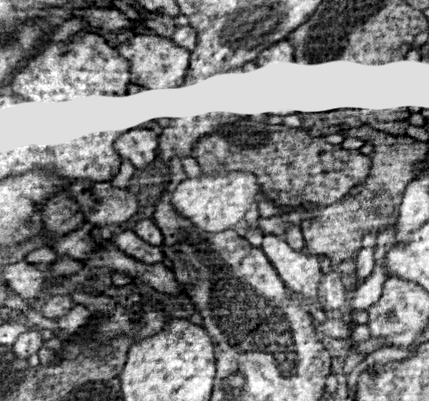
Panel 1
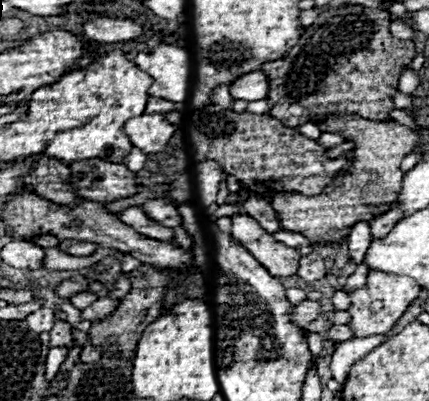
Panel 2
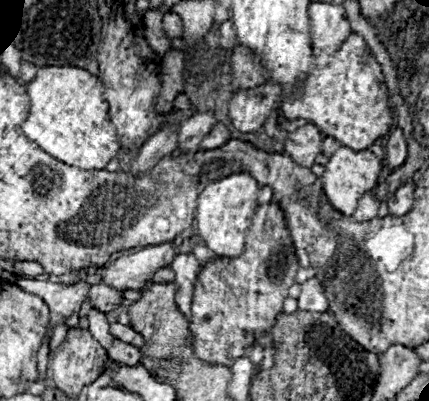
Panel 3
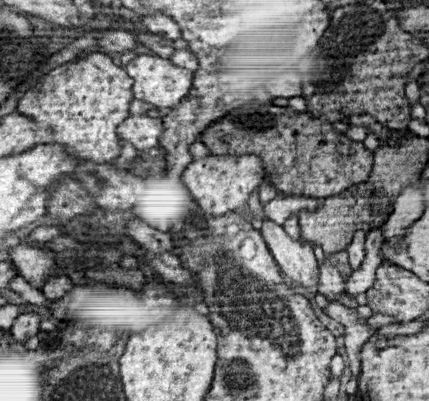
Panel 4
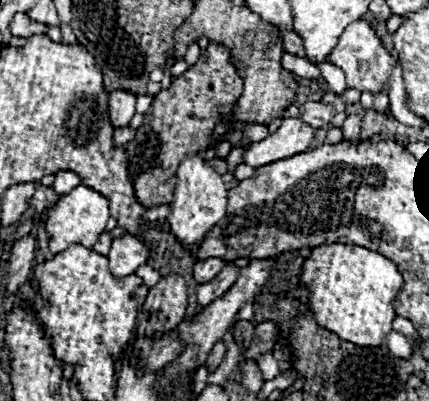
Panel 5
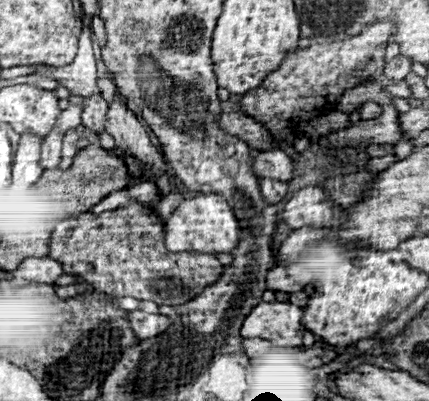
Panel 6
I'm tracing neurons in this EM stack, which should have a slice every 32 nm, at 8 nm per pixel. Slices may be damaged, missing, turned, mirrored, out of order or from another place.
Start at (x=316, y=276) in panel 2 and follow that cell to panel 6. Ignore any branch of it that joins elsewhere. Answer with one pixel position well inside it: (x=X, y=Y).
(x=93, y=113)

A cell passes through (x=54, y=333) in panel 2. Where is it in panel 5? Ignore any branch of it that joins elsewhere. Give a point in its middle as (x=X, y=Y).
(x=294, y=400)

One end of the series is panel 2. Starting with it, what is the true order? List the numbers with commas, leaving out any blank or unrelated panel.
2, 5, 1, 4, 3, 6

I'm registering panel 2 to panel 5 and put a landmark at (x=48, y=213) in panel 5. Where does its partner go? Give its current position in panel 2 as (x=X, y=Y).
(x=174, y=42)

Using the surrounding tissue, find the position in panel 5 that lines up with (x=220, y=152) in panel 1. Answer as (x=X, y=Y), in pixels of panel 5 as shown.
(x=155, y=177)

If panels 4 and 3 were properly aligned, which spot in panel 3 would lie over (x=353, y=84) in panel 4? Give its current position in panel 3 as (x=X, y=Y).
(x=303, y=356)

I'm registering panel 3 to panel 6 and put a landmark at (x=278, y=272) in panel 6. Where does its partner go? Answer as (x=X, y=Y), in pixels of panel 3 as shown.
(x=297, y=151)

